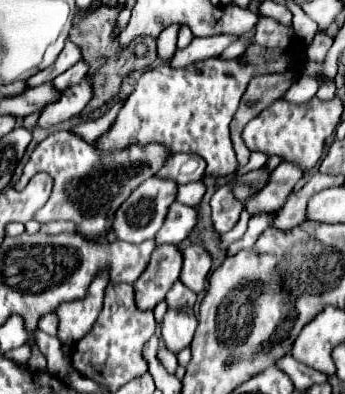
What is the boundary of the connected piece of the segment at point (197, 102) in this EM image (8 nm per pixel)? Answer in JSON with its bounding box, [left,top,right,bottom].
[93,38,305,176]

